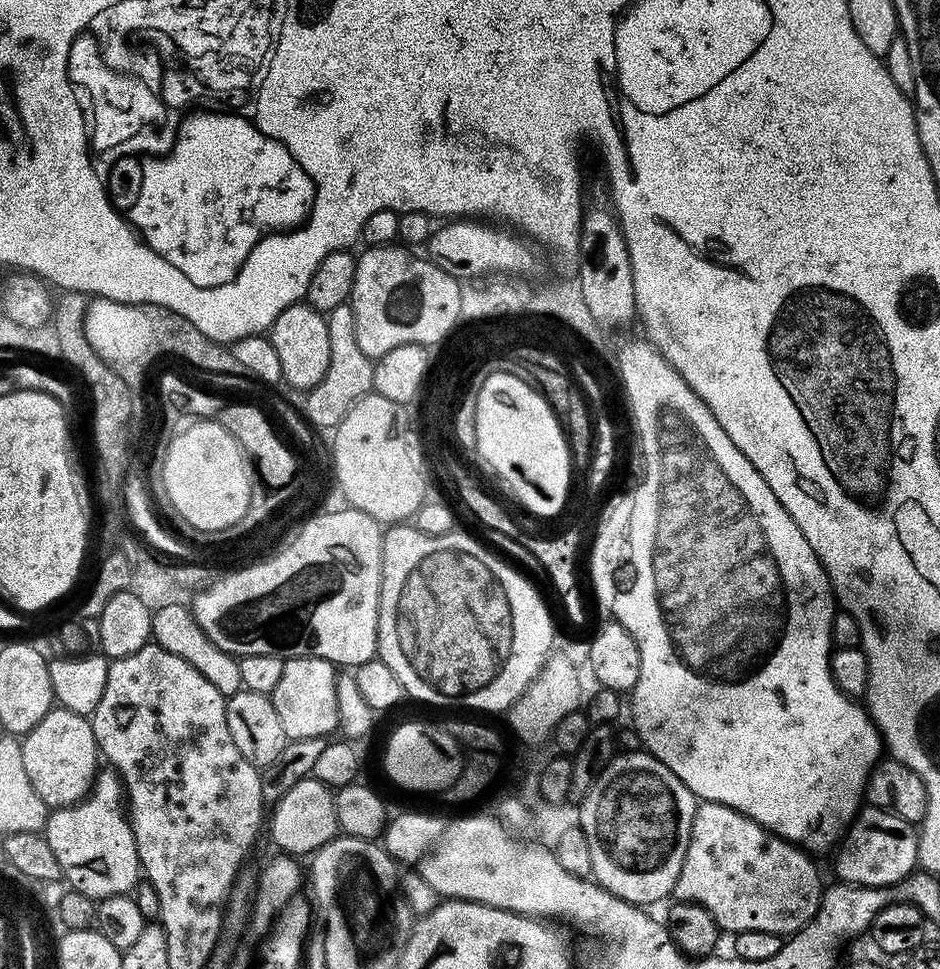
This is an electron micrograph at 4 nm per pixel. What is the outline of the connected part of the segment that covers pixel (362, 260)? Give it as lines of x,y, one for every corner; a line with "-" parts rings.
368,246
363,250
364,253
359,253
356,256
356,269
354,270
354,286
352,287
352,294
350,297
350,303
354,310
354,330
358,334
358,346
362,349
362,354
371,356
373,358
379,358
390,353
390,350
395,350
398,346
405,346
411,343
420,343
426,340
436,340
436,337
444,335
444,332
448,331
449,325
452,324
456,318
457,313
457,289
456,284
453,284
452,280
445,276
444,271
441,269
439,263
433,262
431,259
425,258
423,260
420,256
415,256
415,251
409,250
407,247
399,246

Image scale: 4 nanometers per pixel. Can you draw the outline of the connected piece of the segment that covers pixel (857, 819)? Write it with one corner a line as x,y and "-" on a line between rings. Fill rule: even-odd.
864,806
856,813
839,841
836,852
836,872
845,884
854,884
857,888
887,888
892,884
903,885
917,871
920,863
920,838
915,823
904,820
887,807

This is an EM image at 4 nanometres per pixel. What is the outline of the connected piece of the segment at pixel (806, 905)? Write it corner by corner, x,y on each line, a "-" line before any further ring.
704,802
697,807
690,842
686,846
686,858
682,862
672,896
677,901
705,908
724,934
750,930
777,934
799,932
816,917
825,890
825,885
820,884
820,872
812,865
807,854
803,847
774,835
738,810
725,804

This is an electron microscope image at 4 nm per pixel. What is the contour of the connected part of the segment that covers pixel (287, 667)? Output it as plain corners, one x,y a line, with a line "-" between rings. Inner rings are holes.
292,654
284,660
282,678
270,694
274,710
282,722
282,730
289,741
315,741
315,736
324,736
327,732
337,731
338,698
336,697
337,665
320,656
311,654

